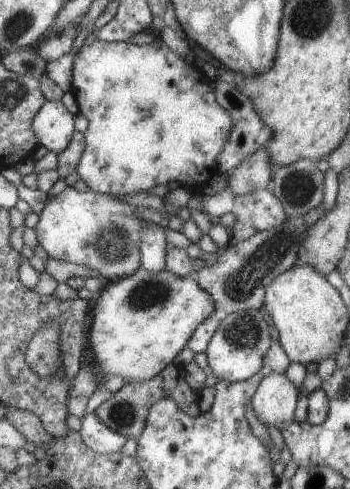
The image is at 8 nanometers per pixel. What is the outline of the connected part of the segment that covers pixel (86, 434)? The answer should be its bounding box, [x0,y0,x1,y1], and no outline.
[79,412,129,455]

